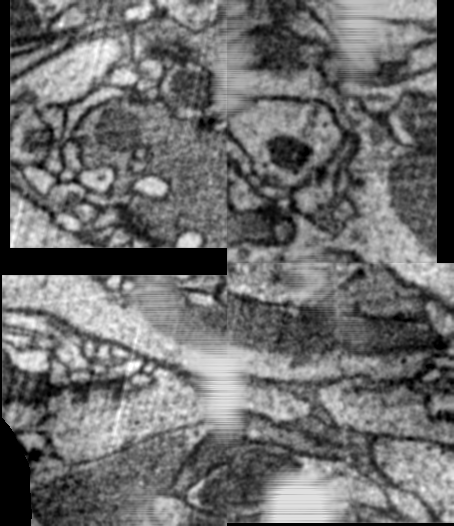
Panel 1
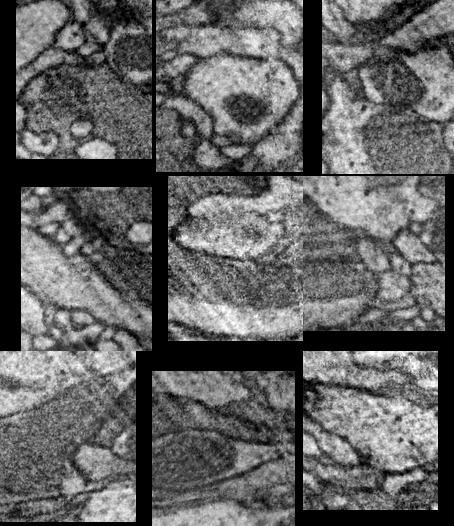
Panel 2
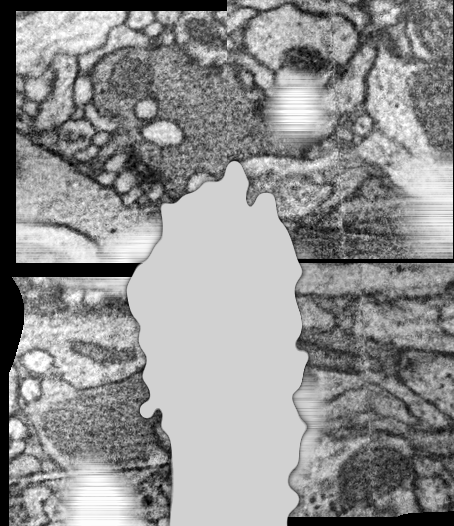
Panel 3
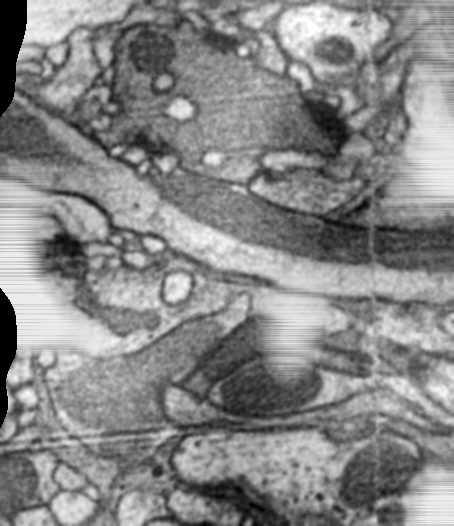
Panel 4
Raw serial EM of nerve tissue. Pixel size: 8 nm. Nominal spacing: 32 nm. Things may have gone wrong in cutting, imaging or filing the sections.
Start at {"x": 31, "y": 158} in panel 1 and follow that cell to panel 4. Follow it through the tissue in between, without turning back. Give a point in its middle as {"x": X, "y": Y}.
{"x": 57, "y": 54}

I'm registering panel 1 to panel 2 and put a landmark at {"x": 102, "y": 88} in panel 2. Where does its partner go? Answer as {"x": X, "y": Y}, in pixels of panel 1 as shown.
{"x": 158, "y": 125}

